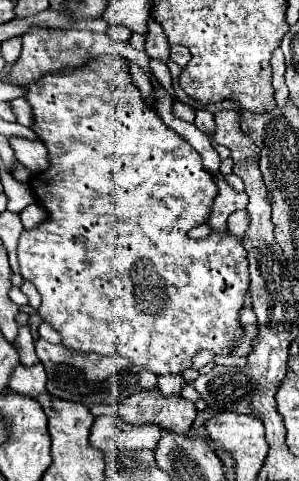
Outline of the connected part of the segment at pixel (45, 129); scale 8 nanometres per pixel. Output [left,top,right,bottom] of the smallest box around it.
[18,57,250,375]

